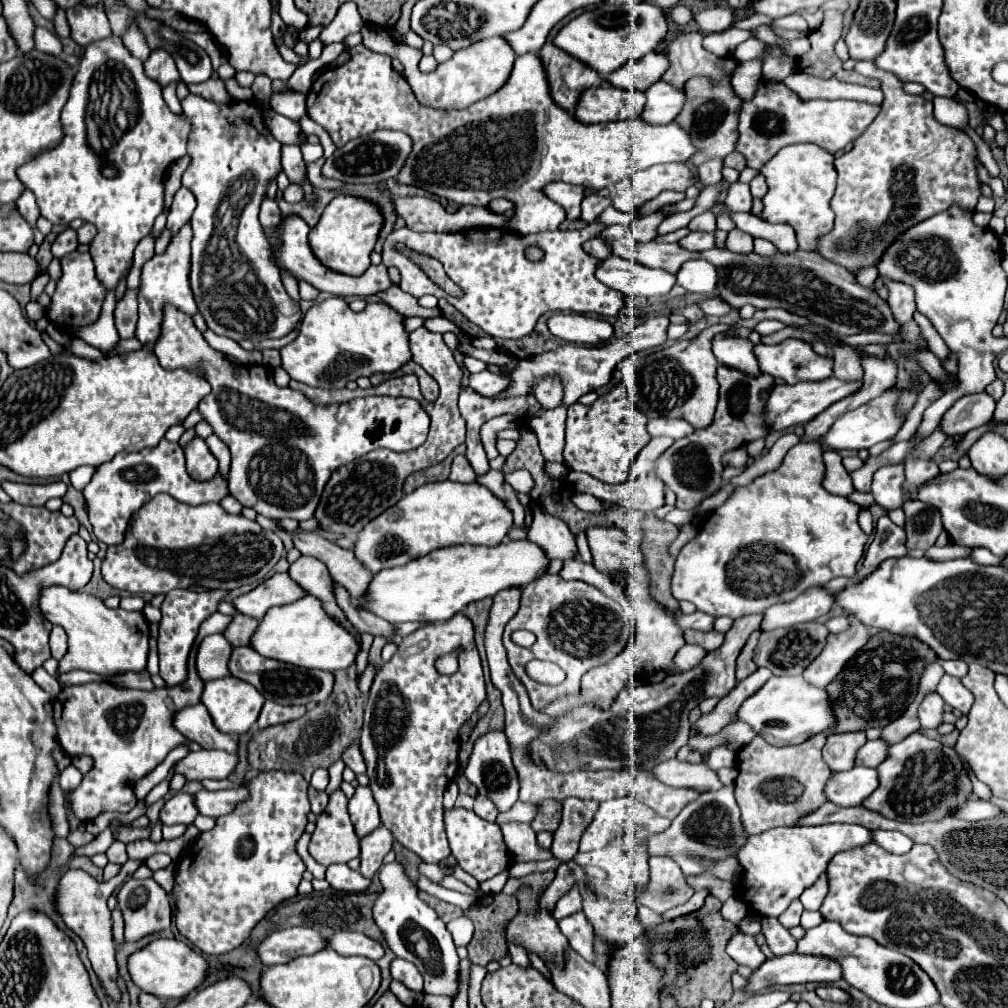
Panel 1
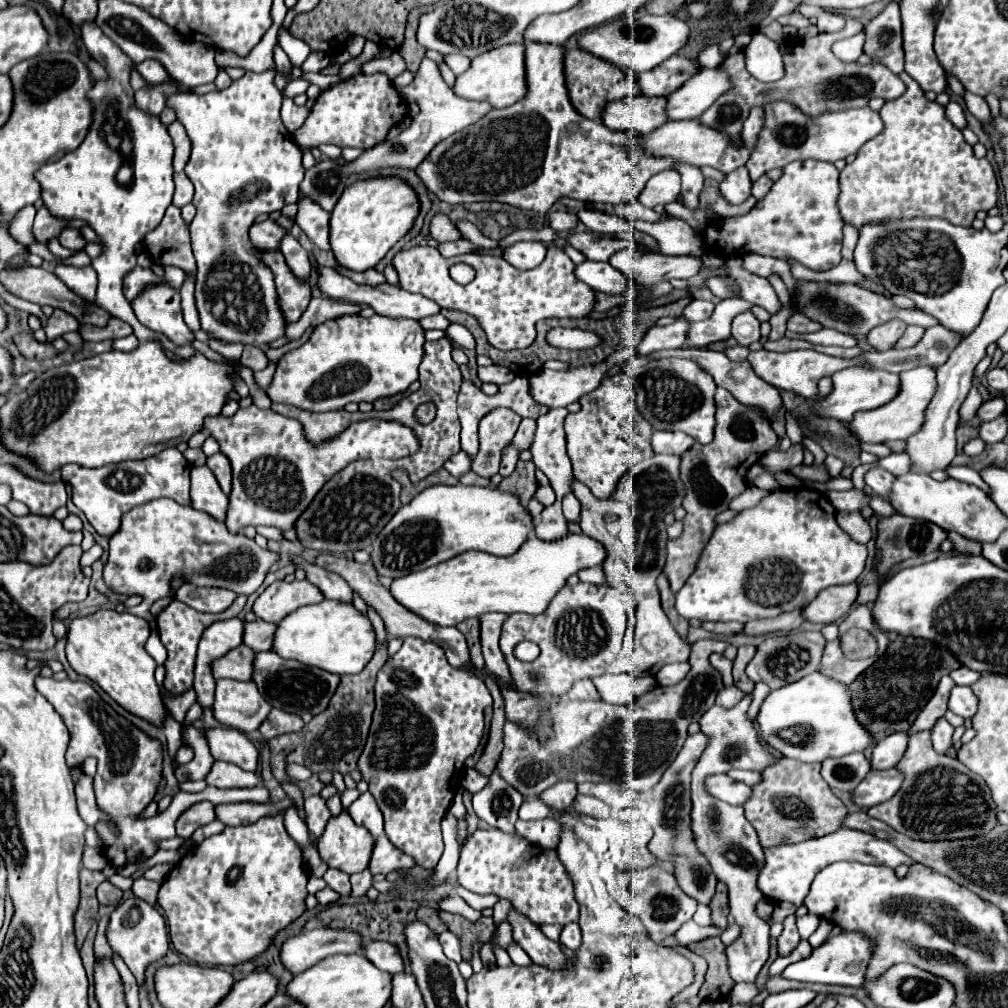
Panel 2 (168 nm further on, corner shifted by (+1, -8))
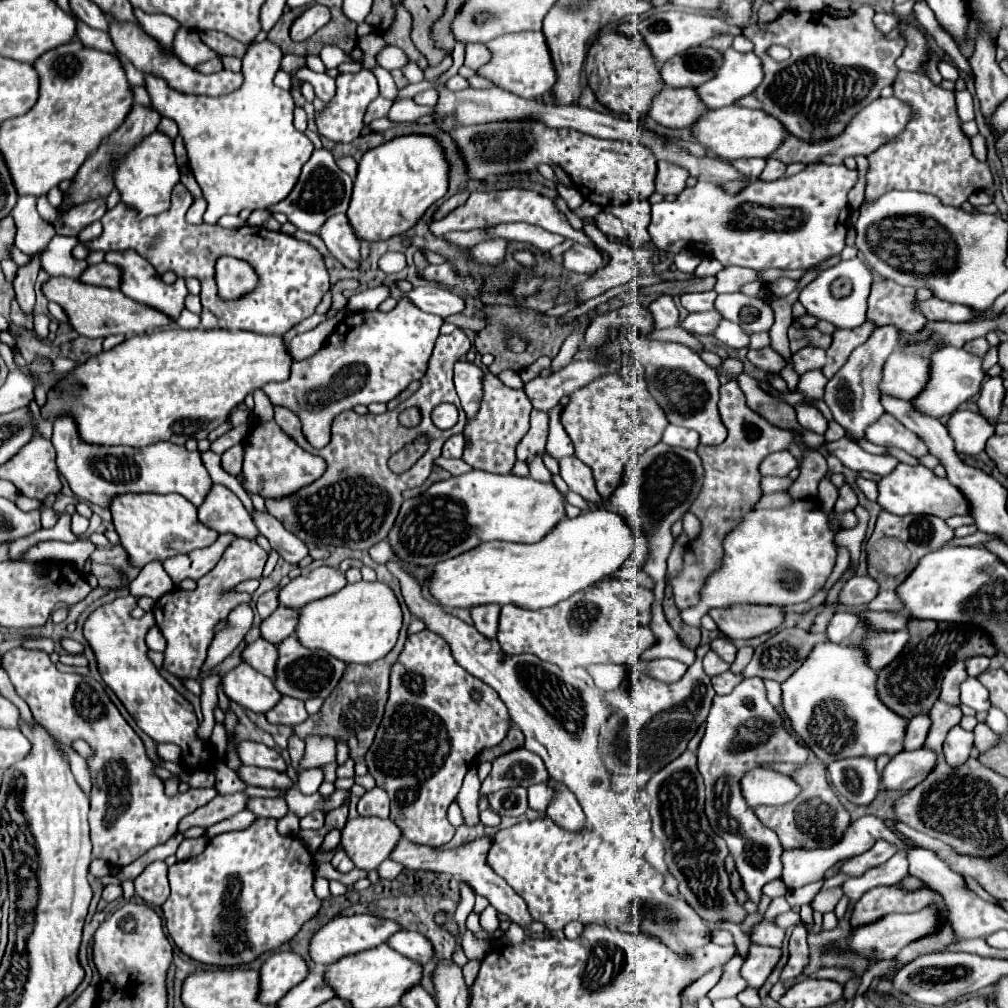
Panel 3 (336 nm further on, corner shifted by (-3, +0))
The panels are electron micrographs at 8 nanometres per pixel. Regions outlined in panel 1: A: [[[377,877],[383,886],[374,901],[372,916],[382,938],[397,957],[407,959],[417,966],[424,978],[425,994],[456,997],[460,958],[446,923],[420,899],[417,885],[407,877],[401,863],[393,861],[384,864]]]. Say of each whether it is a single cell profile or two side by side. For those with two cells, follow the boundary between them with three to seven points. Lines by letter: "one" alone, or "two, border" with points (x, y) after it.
A: one

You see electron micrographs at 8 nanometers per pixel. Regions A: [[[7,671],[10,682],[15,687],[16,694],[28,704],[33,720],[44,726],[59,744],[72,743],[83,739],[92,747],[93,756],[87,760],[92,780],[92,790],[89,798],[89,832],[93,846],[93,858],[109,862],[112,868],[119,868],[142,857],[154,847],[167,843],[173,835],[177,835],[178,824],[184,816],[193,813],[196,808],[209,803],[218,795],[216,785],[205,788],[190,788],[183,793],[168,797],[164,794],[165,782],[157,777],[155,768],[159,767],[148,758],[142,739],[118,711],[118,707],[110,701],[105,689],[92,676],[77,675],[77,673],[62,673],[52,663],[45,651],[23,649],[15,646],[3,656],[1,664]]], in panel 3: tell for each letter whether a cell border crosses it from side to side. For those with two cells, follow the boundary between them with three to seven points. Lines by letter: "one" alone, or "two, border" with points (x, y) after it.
A: one

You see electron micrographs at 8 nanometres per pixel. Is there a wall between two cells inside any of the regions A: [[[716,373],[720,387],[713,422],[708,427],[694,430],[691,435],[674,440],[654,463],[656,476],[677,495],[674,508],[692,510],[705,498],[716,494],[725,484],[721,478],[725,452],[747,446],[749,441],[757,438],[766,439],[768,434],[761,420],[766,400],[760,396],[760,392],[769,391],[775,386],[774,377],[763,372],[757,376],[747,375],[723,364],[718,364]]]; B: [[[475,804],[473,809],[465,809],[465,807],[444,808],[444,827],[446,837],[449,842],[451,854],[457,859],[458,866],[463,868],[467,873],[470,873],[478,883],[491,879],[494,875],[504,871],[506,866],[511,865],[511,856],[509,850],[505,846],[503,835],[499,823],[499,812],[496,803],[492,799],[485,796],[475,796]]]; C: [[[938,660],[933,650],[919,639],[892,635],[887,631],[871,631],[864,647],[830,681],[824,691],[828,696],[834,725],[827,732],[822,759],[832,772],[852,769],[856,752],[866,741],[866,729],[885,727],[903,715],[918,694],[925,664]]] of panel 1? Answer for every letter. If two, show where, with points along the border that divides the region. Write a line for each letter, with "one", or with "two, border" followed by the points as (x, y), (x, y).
A: one
B: two, border (471, 810), (491, 822), (498, 821)
C: two, border (864, 731), (852, 730), (827, 733)

